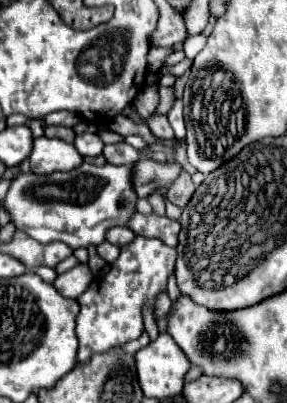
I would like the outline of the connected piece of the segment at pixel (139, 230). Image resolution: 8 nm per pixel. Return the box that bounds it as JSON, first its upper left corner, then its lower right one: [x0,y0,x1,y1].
[129,212,181,246]

